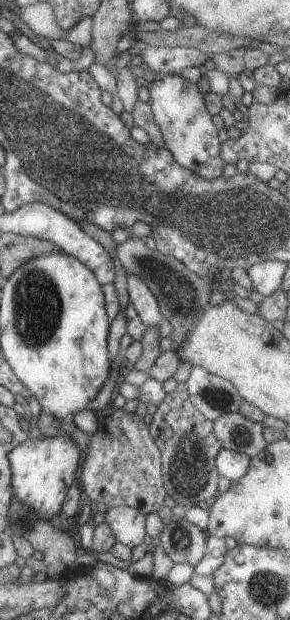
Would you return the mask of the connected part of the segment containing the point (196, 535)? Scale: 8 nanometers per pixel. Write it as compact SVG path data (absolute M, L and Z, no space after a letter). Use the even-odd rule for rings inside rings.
M172 517L155 542L174 564L194 567L204 557L206 539L206 533L184 517Z

